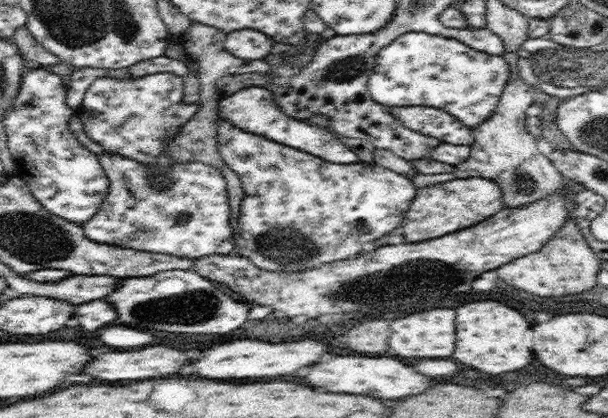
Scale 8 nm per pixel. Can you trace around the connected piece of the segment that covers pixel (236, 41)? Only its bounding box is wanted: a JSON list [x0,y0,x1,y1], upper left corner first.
[224,28,275,60]

